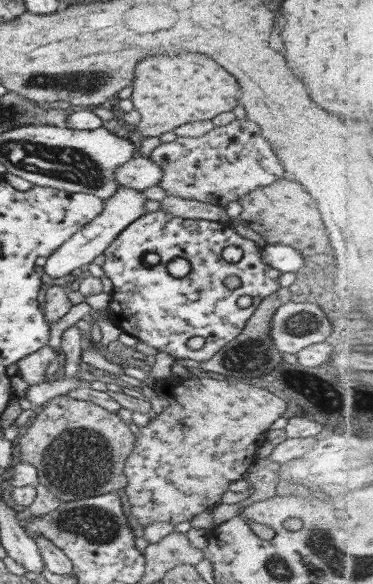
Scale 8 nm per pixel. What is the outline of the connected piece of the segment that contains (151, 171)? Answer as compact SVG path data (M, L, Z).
M134 156L115 170L116 182L120 186L144 191L160 184L163 170L149 157Z

